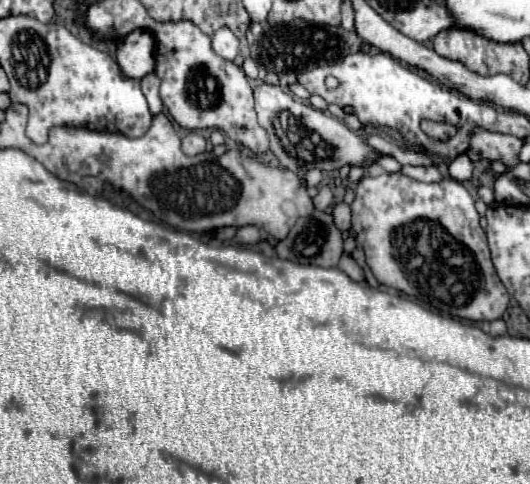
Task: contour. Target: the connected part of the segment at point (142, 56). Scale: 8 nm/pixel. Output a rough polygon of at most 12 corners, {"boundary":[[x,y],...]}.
{"boundary":[[130,32],[116,54],[122,78],[154,72],[154,38]]}

